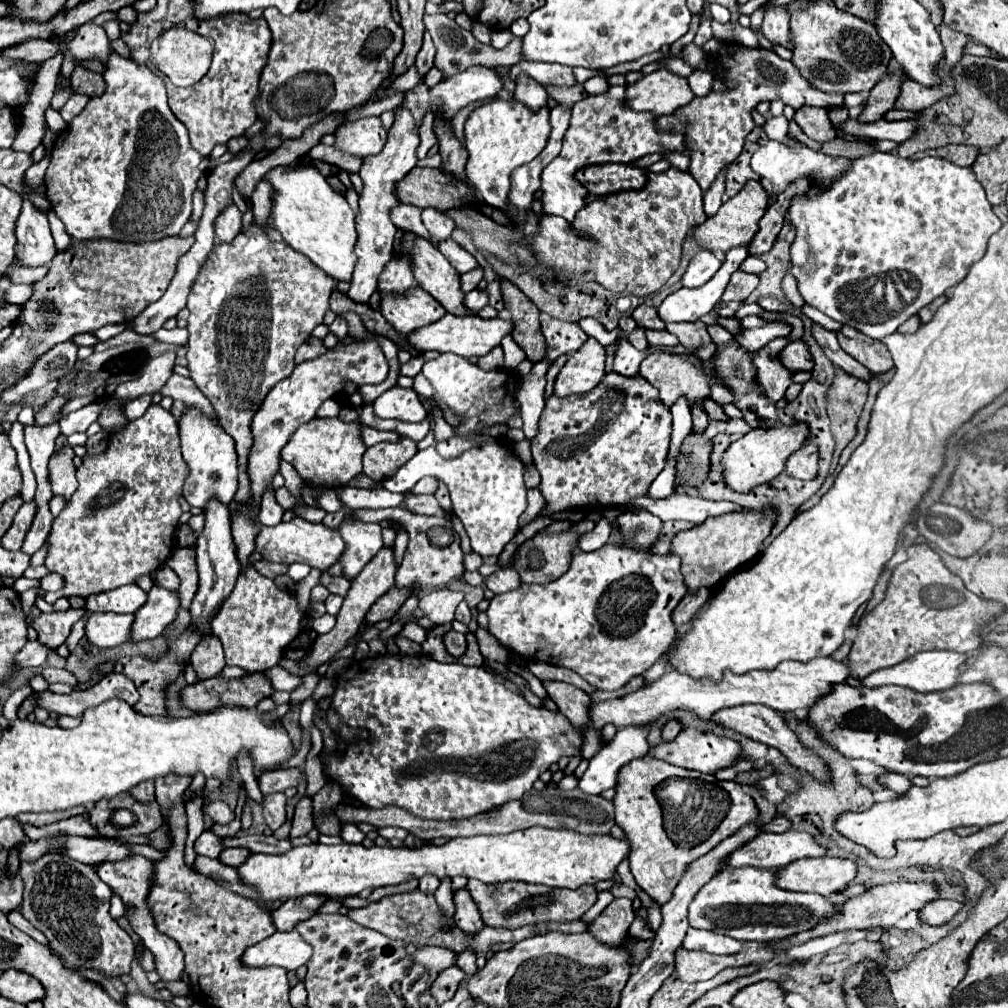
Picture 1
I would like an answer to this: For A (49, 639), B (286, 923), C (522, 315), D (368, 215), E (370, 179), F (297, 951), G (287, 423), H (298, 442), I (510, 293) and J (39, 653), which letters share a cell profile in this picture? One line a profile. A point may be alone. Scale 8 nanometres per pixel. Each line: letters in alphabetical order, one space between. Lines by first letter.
A
B
C I
D E
F
G
H
J

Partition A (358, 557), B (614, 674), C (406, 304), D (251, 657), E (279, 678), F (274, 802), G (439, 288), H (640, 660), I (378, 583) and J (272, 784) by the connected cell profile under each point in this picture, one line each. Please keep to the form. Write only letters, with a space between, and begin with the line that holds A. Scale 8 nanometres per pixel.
A
B H
C
D
E
F
G
I
J

